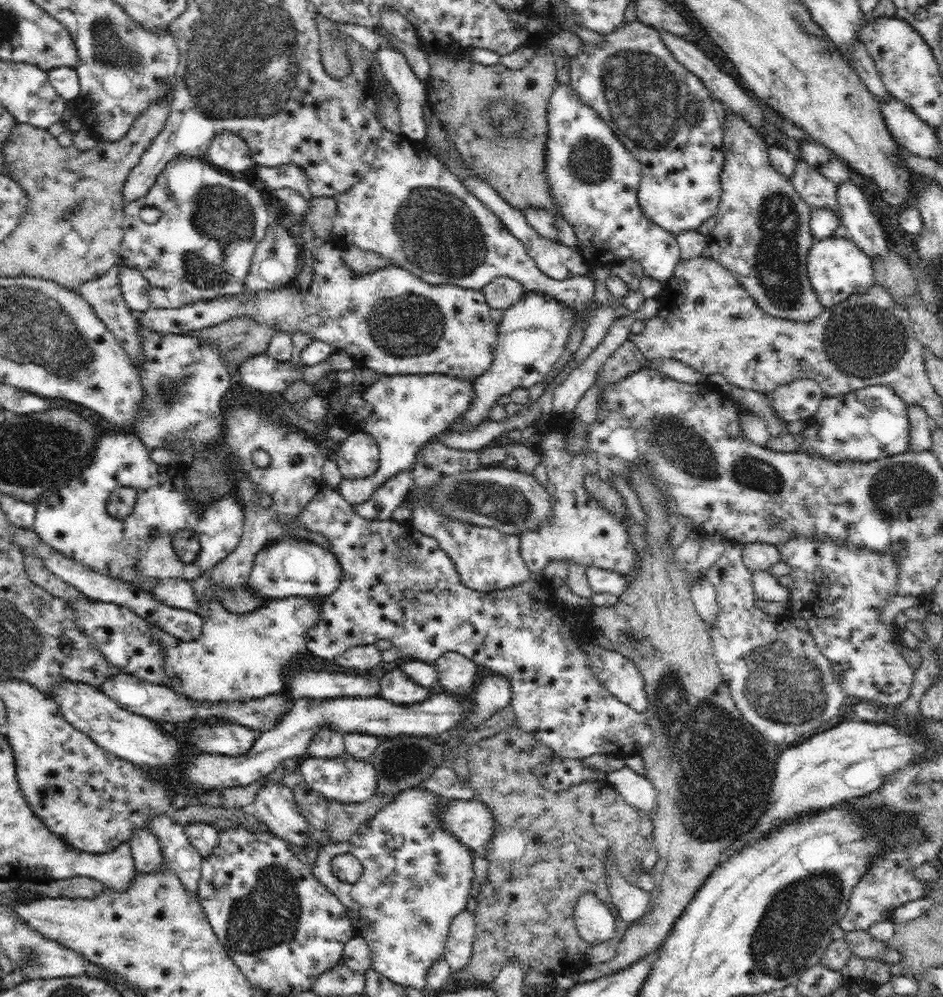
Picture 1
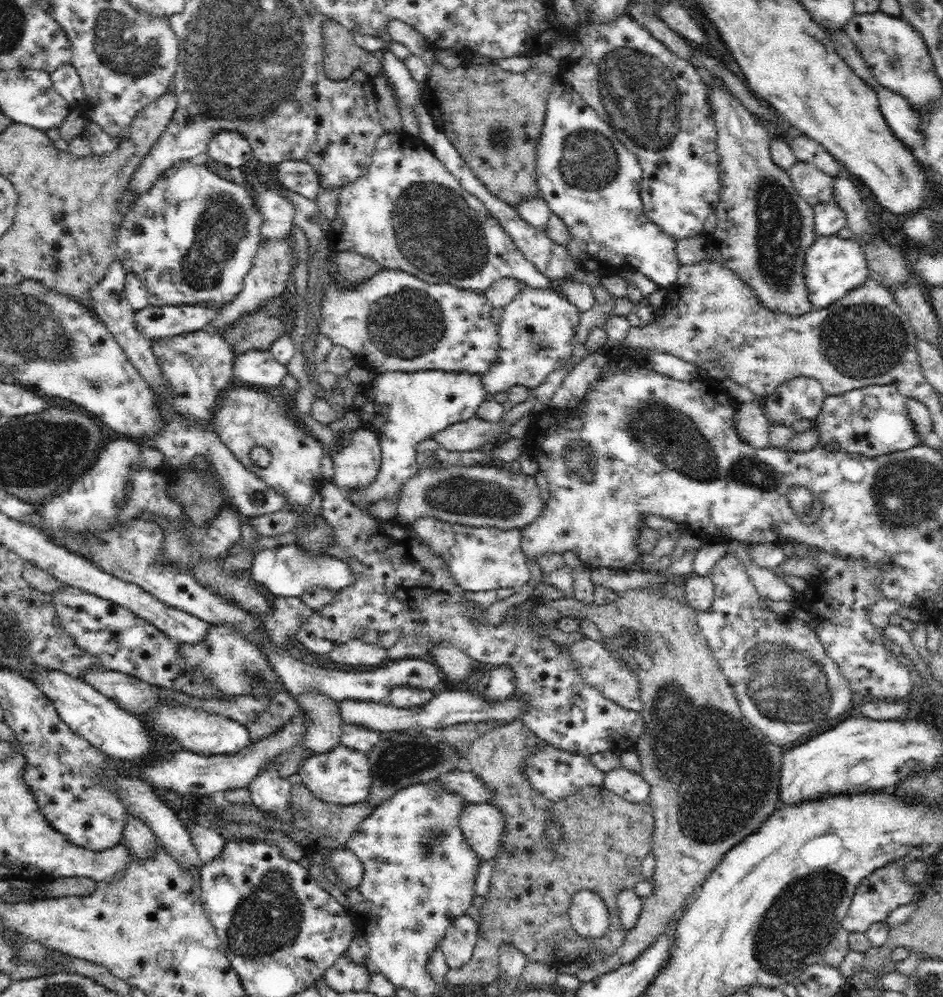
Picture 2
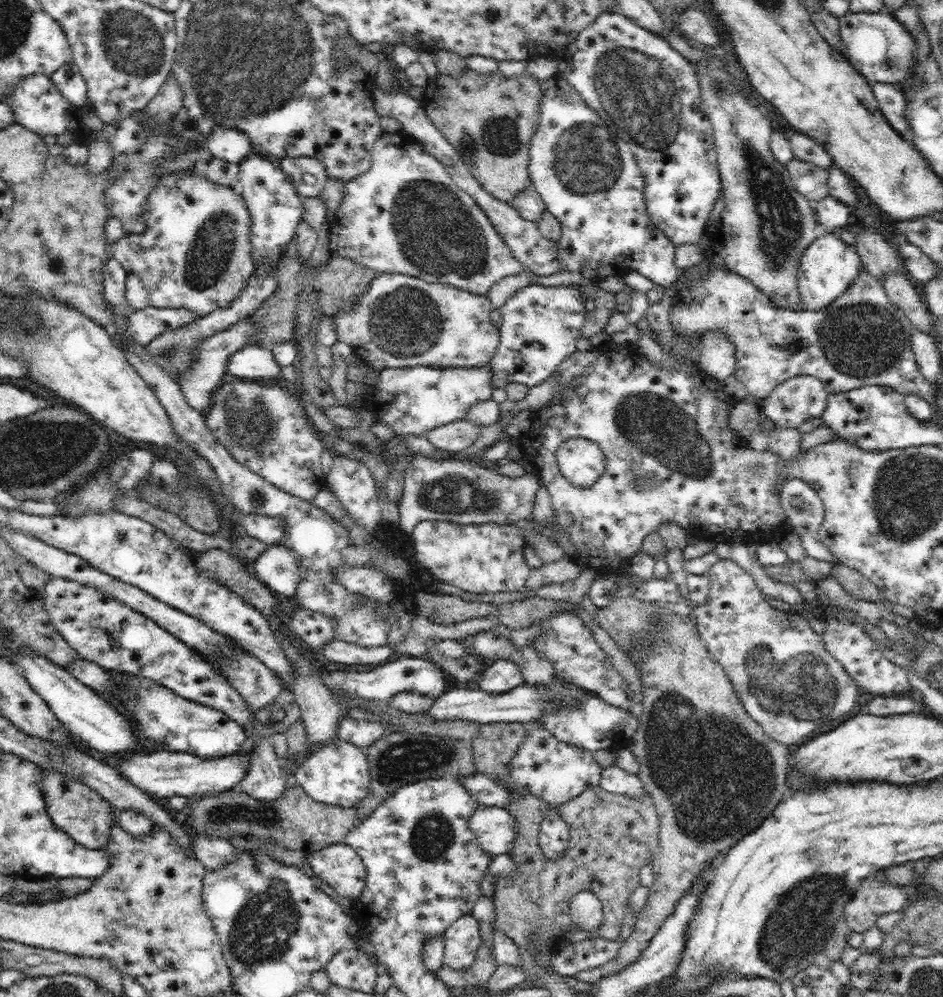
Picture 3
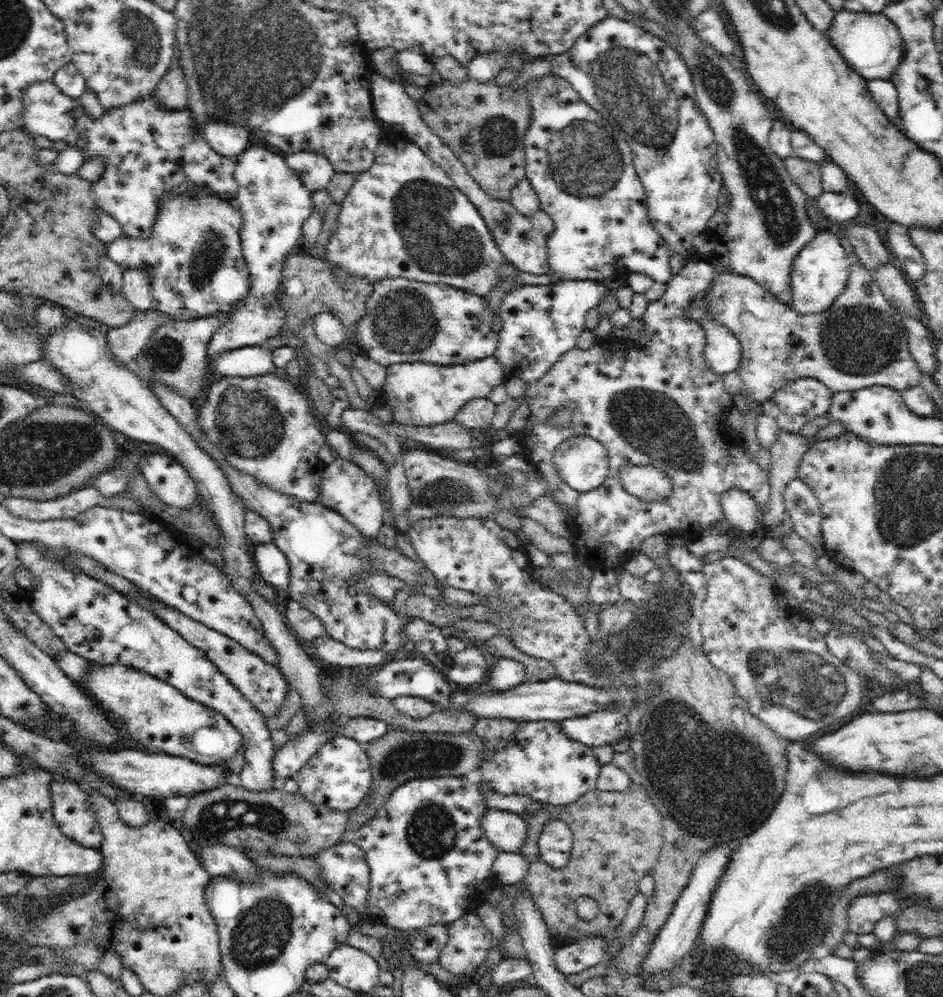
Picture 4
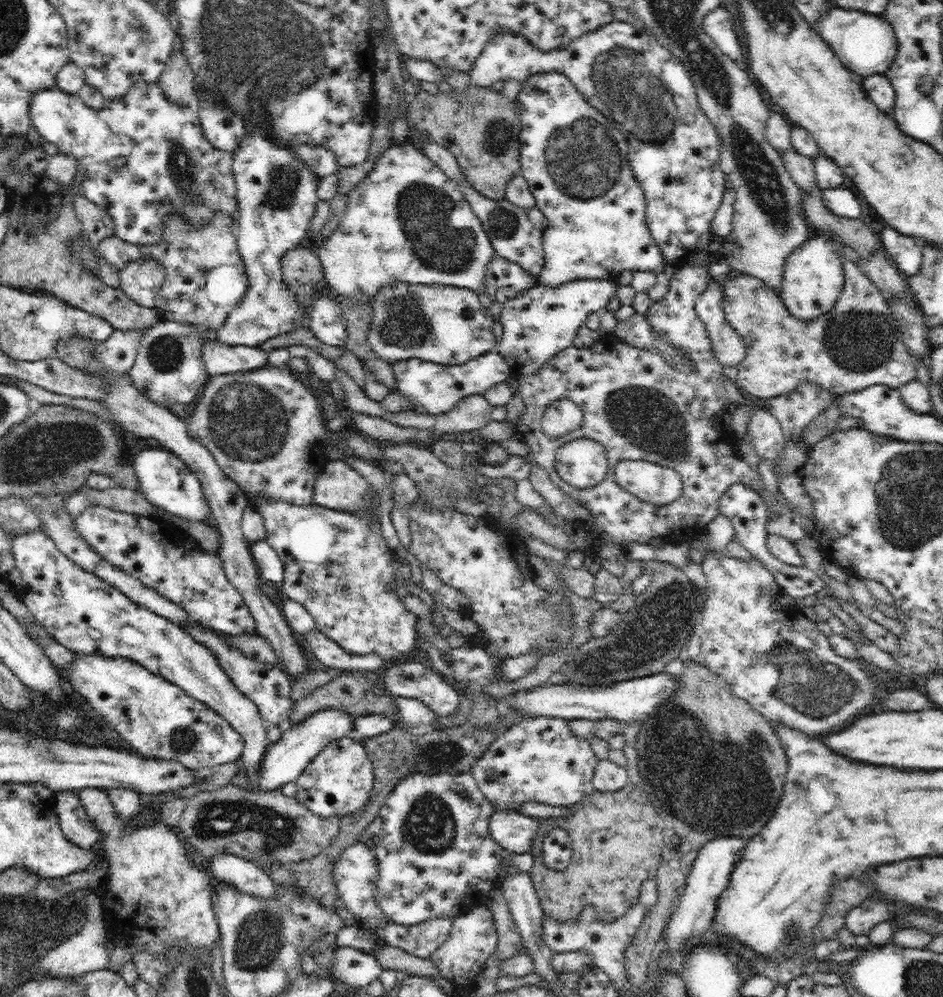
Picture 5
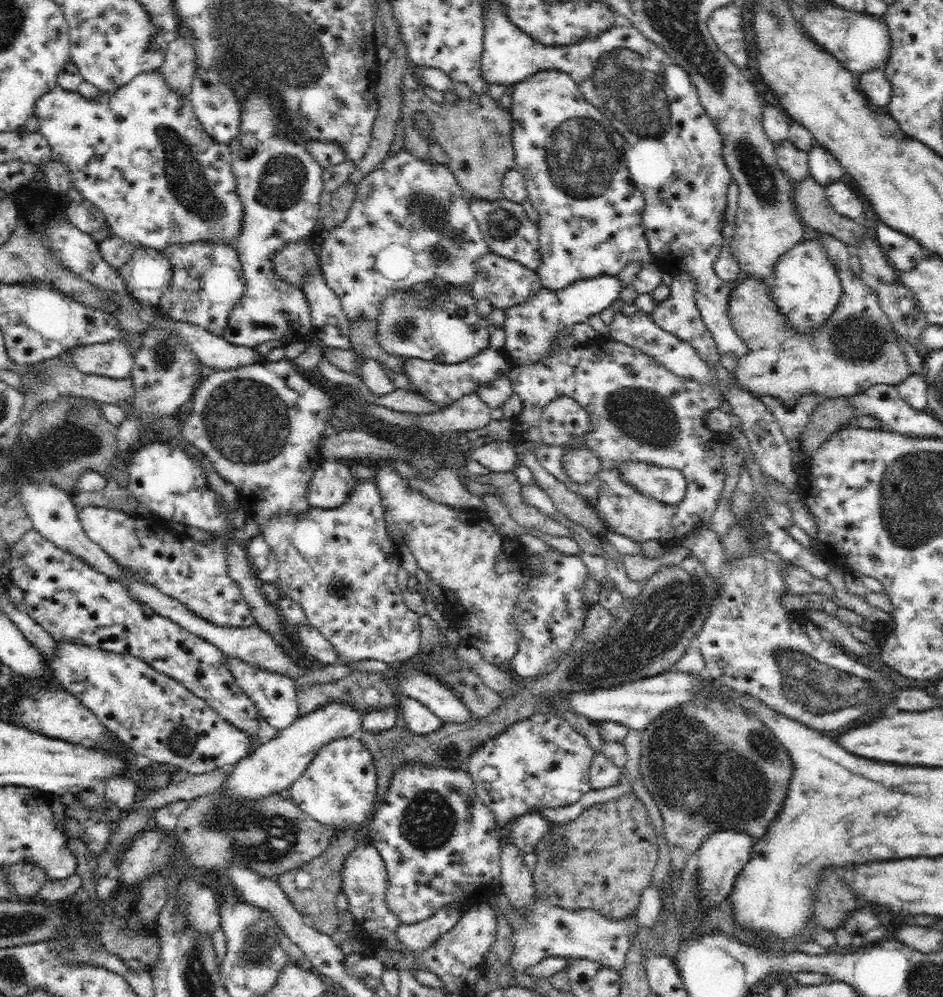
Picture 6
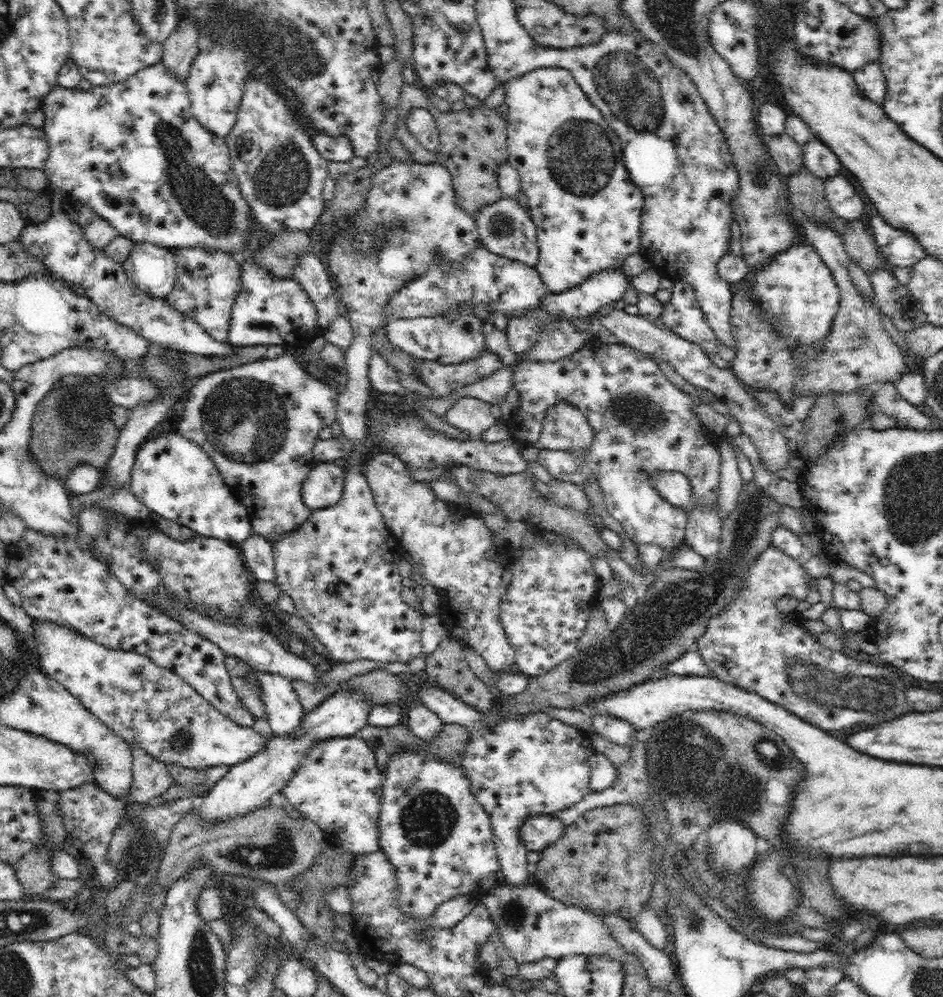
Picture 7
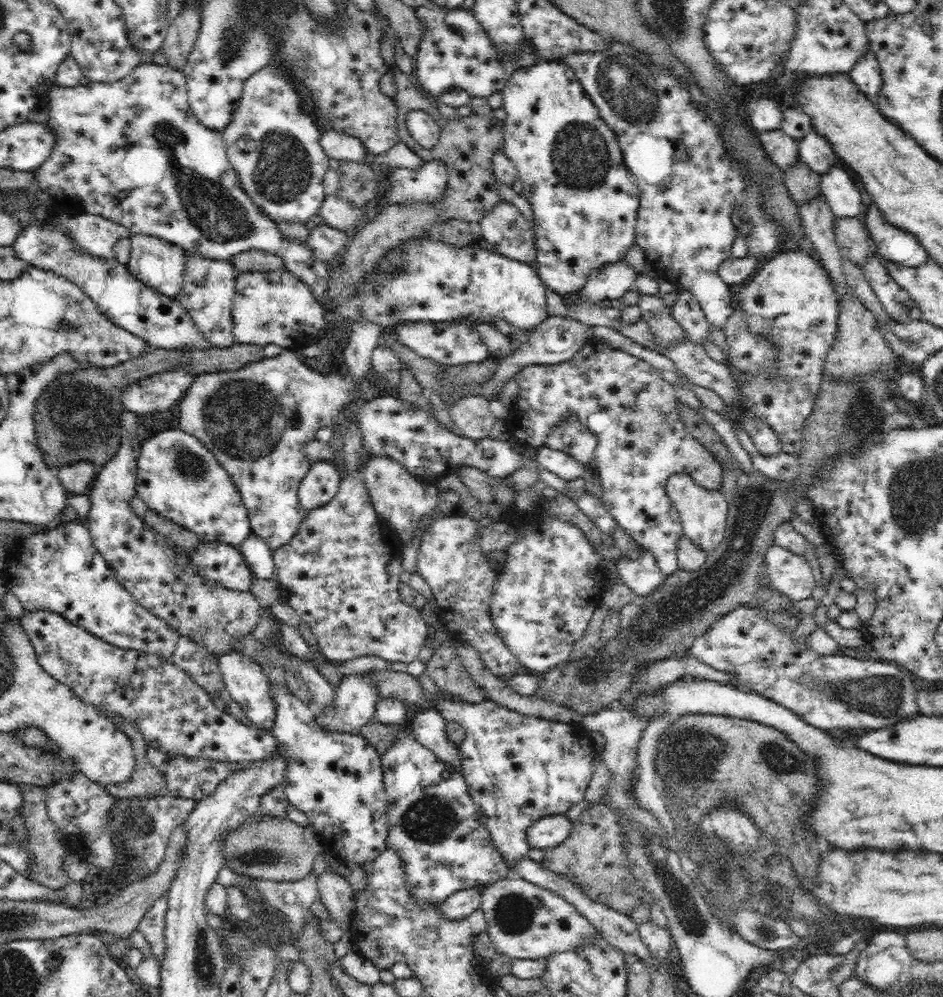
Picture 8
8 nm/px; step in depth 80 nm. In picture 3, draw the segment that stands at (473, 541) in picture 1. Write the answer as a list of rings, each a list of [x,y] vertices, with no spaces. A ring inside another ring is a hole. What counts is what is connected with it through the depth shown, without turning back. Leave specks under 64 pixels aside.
[[[422,520],[414,527],[411,537],[415,560],[423,569],[429,570],[431,578],[473,593],[492,593],[498,596],[517,595],[516,598],[524,596],[526,579],[531,569],[524,559],[523,550],[526,542],[523,525],[498,524],[496,522],[463,525],[445,520]]]

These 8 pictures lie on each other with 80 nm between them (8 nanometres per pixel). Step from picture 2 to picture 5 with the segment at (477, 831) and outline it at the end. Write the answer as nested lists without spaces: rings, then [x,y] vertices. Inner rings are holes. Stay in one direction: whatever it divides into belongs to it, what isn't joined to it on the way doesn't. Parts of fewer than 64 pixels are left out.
[[[494,810],[488,829],[492,839],[510,854],[530,853],[538,830],[538,819],[516,810]]]

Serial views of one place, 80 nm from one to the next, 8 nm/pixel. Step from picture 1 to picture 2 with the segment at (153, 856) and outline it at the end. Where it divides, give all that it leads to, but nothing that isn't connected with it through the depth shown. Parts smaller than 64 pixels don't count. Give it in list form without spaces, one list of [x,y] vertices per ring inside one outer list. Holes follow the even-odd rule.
[[[130,815],[123,828],[122,844],[138,859],[147,859],[158,848],[158,839],[140,818]]]

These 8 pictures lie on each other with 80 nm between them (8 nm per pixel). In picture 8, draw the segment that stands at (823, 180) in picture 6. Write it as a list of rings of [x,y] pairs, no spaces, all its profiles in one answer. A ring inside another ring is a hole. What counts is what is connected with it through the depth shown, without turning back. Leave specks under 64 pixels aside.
[[[812,129],[799,141],[799,156],[814,172],[826,174],[836,164],[836,155],[832,145]]]

